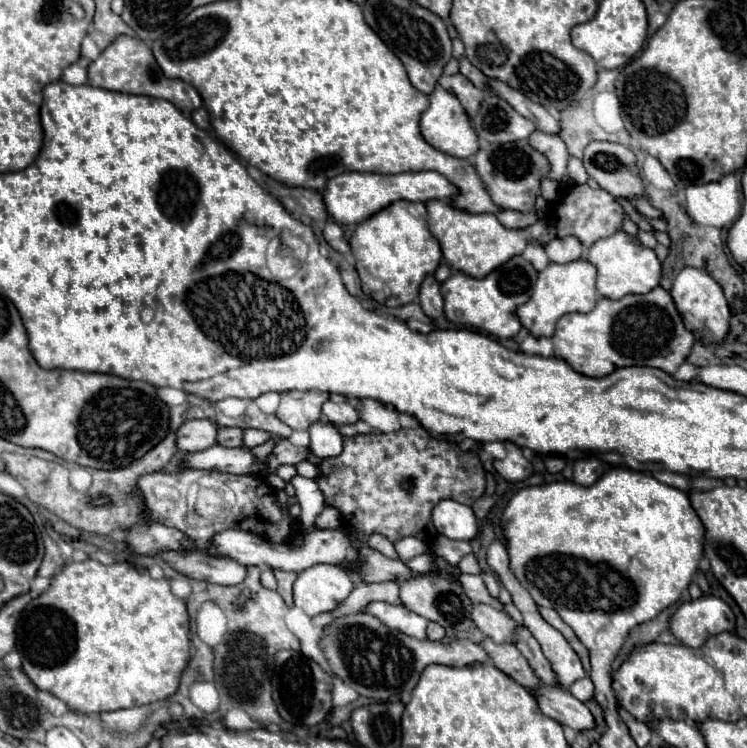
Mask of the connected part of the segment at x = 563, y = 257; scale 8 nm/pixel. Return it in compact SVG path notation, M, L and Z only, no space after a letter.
M564 237L564 239L552 239L550 243L544 245L544 251L552 263L572 263L582 259L584 247L578 243L574 237Z

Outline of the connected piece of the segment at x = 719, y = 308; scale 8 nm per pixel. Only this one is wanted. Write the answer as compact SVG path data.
M684 267L678 277L674 279L674 285L670 289L670 295L676 303L678 313L682 315L684 327L696 335L704 345L720 343L728 331L730 331L730 309L726 303L726 297L720 289L720 285L706 273L698 271L694 267Z

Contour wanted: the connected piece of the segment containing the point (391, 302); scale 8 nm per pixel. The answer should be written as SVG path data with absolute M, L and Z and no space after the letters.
M396 201L356 225L350 237L362 289L388 307L400 307L418 299L420 283L440 265L442 251L438 239L428 229L424 203Z

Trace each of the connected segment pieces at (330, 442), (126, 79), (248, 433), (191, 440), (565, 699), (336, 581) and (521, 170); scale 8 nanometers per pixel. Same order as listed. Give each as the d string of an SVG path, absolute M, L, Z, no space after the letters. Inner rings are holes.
M316 421L310 425L310 451L320 457L336 457L342 453L342 435L330 421Z
M118 37L114 43L110 43L110 47L106 47L106 51L100 53L100 57L90 63L88 67L88 83L92 87L102 87L108 91L120 91L120 93L132 93L132 95L148 95L148 97L156 97L156 99L166 99L170 101L174 107L178 107L186 117L192 115L192 111L202 107L202 99L198 95L198 91L180 79L168 79L164 77L164 73L160 71L152 51L140 41L140 39L132 39L132 37Z
M246 429L244 431L244 447L256 447L270 439L270 433L258 431L258 429Z
M210 419L186 421L176 431L176 447L184 453L202 451L216 443L216 431L218 431L218 427L214 427L214 423L210 423Z
M542 685L538 691L532 691L538 699L538 705L544 715L556 719L560 725L566 725L574 731L588 731L596 727L594 715L584 701L572 697L566 689Z
M312 565L298 573L294 583L294 605L308 617L316 617L334 609L348 597L354 583L350 575L338 565Z
M526 141L504 143L504 145L484 145L476 153L476 171L490 193L492 201L502 209L532 211L534 199L540 191L540 177L548 173L548 161L544 155L534 151Z

